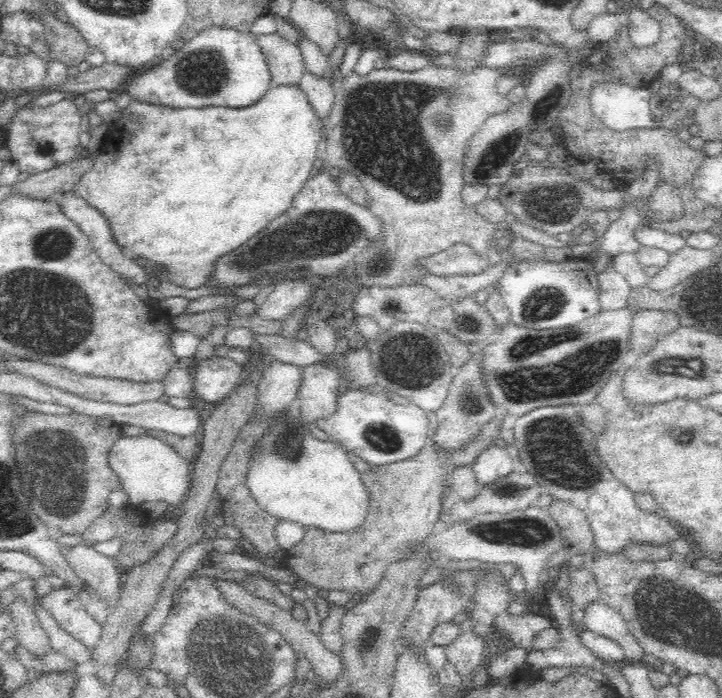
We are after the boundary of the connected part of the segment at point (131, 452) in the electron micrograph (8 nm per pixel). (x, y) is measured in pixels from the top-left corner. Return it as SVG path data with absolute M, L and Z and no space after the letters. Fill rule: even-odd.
M120 436L110 448L108 448L108 466L122 482L122 488L130 494L130 504L144 504L144 502L168 502L174 512L182 506L186 500L186 494L192 486L190 472L184 458L176 454L174 448L170 448L166 442L154 438L154 436Z

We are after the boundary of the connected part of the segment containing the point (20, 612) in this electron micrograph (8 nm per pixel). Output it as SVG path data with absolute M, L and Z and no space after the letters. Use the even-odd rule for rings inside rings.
M16 600L12 604L12 620L16 624L16 640L30 654L32 660L42 662L48 652L52 652L50 638L42 630L36 612L24 602Z

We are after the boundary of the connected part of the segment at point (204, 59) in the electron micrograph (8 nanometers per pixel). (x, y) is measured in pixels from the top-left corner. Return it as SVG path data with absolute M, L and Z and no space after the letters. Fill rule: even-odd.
M208 28L196 36L184 38L182 48L158 66L138 76L132 74L122 92L128 92L132 102L172 110L248 110L250 106L256 106L272 86L270 66L250 32L242 34L230 28Z

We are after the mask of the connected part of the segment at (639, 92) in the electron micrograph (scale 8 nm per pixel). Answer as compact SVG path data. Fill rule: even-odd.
M598 84L592 90L590 104L602 126L614 132L638 128L662 128L650 110L652 92L648 88L632 88L622 84Z

